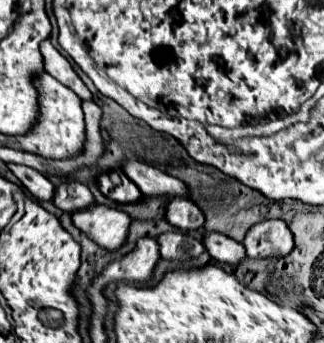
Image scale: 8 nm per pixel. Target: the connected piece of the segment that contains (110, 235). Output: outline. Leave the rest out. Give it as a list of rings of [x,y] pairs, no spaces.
[[[95,203],[83,211],[73,211],[71,219],[73,225],[81,229],[97,245],[115,251],[123,245],[127,237],[131,217],[121,209]]]

